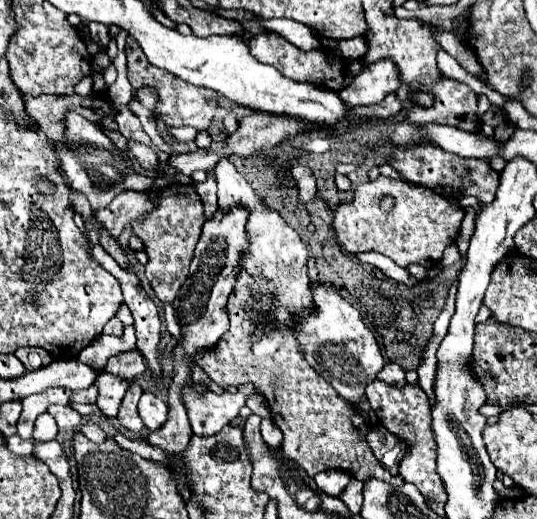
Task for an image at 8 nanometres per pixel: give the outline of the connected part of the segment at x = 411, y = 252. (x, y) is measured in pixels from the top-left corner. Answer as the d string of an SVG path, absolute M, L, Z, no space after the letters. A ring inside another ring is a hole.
M379 175L377 181L367 181L355 187L355 197L351 203L341 203L337 207L335 213L335 221L333 221L333 229L341 241L341 245L349 251L349 253L361 253L361 251L377 251L381 255L387 255L389 259L393 259L399 267L407 269L413 263L419 265L429 265L431 269L437 267L439 259L443 257L443 249L447 245L451 245L455 241L455 237L459 235L461 229L461 221L465 217L465 209L451 205L445 197L439 197L433 189L425 189L423 185L415 185L415 183L407 183L403 179L389 179ZM379 195L393 195L395 197L395 209L393 213L383 213L379 209Z

